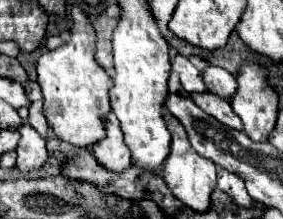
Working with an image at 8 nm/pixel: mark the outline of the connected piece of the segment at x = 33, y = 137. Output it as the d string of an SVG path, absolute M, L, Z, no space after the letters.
M22 125L22 129L18 129L18 131L20 131L22 139L16 149L16 153L18 153L16 167L22 173L42 169L42 165L48 161L48 151L46 151L44 139L30 125Z

